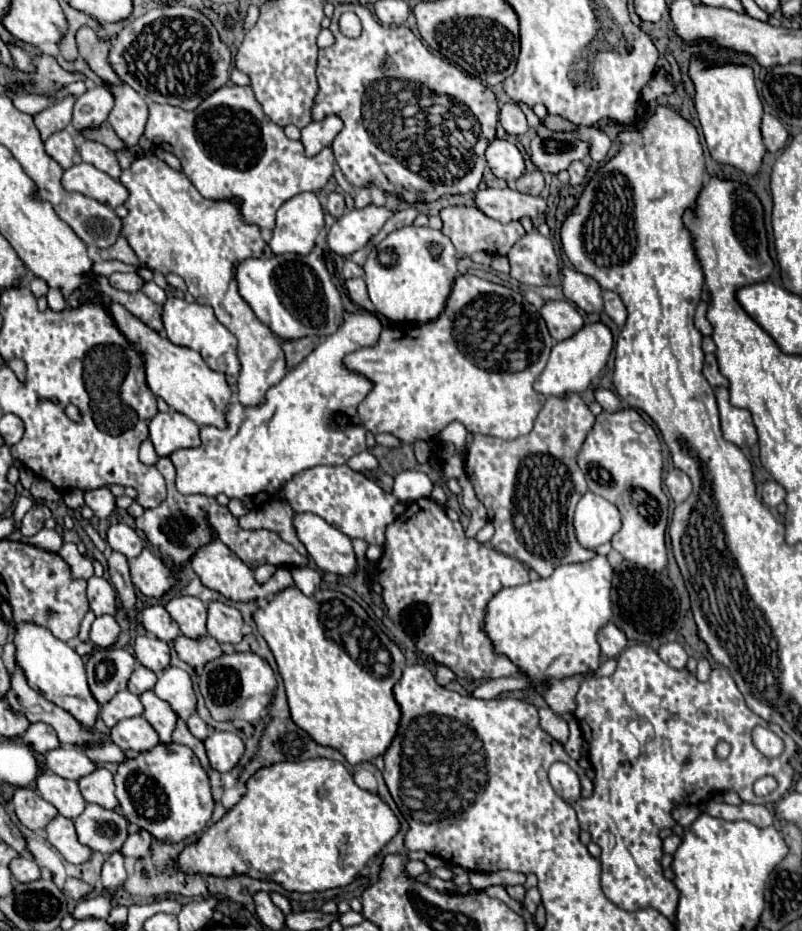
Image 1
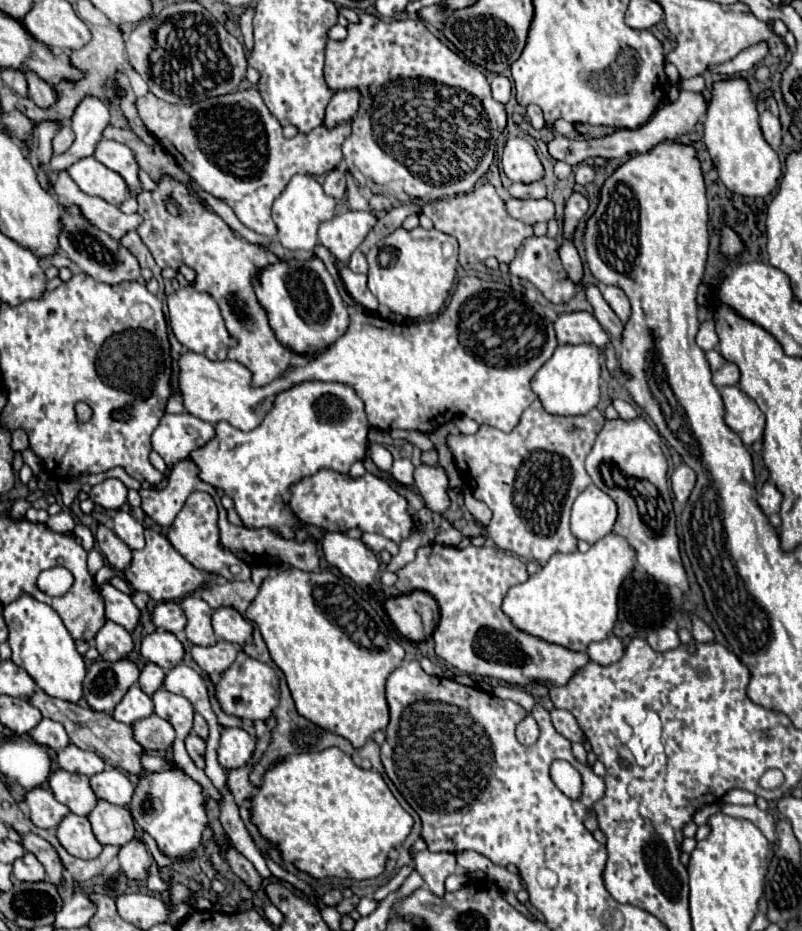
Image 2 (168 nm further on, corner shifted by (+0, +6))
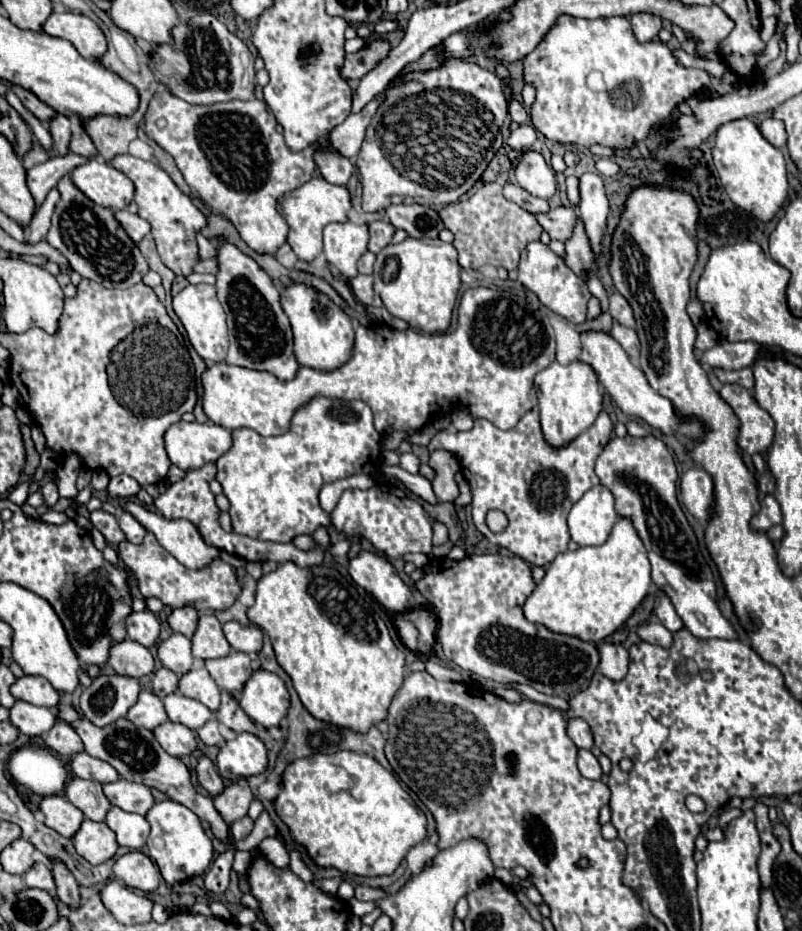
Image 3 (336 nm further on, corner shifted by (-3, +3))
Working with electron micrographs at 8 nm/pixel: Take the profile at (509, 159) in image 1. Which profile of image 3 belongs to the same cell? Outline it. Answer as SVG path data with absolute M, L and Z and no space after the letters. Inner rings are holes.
M535 151L523 153L523 157L515 169L515 177L517 177L517 183L535 197L551 199L557 191L555 171Z

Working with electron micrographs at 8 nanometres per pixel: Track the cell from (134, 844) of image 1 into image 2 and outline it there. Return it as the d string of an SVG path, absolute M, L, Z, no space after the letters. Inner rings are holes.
M130 840L128 844L124 844L120 848L120 866L122 872L130 878L130 880L142 880L148 876L148 868L152 864L152 854L148 852L146 844L140 840Z

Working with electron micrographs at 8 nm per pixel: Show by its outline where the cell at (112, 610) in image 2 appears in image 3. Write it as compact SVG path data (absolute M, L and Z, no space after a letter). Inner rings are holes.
M151 611L131 613L127 617L127 633L129 633L129 639L141 643L143 647L155 645L157 639L159 639L159 631L161 631L161 625L159 625L157 617Z

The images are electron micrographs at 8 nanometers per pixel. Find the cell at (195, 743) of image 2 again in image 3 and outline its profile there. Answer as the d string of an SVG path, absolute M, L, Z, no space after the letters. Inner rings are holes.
M201 757L199 763L197 763L197 767L195 767L195 771L197 771L197 779L199 779L201 787L203 787L211 797L223 793L223 789L225 789L223 779L221 779L221 775L217 773L215 765L211 763L211 759Z

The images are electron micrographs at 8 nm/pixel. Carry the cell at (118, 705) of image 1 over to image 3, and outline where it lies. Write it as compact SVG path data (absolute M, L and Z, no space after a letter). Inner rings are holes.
M151 691L139 693L139 701L129 709L127 719L131 723L135 723L137 727L145 727L145 729L155 729L155 727L163 725L165 721L169 721L163 701Z

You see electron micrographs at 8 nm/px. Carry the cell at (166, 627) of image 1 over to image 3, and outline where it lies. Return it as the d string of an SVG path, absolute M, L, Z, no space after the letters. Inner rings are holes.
M183 607L183 609L175 609L169 615L169 627L175 633L183 633L185 637L193 637L195 627L199 621L199 613L195 607Z

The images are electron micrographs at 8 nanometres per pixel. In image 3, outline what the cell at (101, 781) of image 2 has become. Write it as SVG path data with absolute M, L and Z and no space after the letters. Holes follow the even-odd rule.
M125 779L103 785L103 791L105 791L107 799L115 807L121 807L123 811L145 815L155 805L155 799L153 799L149 787L137 785L137 783L125 781Z

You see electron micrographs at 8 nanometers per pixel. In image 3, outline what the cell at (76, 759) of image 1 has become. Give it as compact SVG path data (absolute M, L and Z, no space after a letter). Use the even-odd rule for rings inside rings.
M85 751L73 755L71 769L77 777L93 779L93 781L99 781L99 783L113 783L113 781L119 779L119 773L109 763L105 763L101 759L95 759Z

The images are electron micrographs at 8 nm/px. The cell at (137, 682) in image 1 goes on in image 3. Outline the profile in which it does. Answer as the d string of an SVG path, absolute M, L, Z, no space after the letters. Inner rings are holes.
M161 667L159 671L153 673L153 693L159 699L165 699L167 695L175 693L177 691L177 683L179 683L179 677L173 671L165 669L165 667Z

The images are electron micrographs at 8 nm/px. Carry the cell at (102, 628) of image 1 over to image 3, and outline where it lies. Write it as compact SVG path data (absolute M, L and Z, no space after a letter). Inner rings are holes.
M125 639L123 643L117 643L111 647L111 659L109 665L119 673L133 679L141 679L145 675L153 673L153 655L147 647Z

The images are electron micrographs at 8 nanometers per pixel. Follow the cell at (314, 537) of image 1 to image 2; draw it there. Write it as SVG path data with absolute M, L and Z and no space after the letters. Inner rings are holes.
M324 532L322 550L326 562L336 566L344 576L356 584L378 588L376 574L380 562L376 560L376 554L362 544L362 540L354 540L344 532Z

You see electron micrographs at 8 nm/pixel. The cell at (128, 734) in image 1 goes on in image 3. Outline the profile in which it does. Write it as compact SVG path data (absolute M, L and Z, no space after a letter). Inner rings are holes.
M167 721L163 725L159 725L155 731L155 737L157 741L161 743L161 747L173 755L173 757L185 757L185 755L191 755L197 747L197 739L195 739L195 731L187 729L185 725L181 723L173 723L173 721Z

